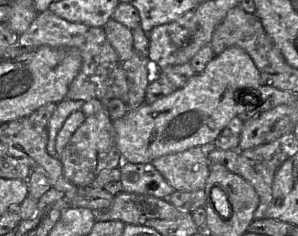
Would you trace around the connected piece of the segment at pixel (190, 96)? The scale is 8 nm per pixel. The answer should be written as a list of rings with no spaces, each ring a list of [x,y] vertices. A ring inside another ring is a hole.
[[[232,46],[216,55],[203,72],[195,74],[182,88],[176,89],[170,95],[162,97],[153,103],[144,103],[136,109],[128,111],[123,117],[113,121],[118,150],[122,161],[134,164],[152,163],[164,155],[179,153],[193,147],[210,148],[232,118],[245,113],[244,98],[257,95],[260,84],[260,72],[251,57],[240,47]],[[241,93],[244,98],[237,95]]]

